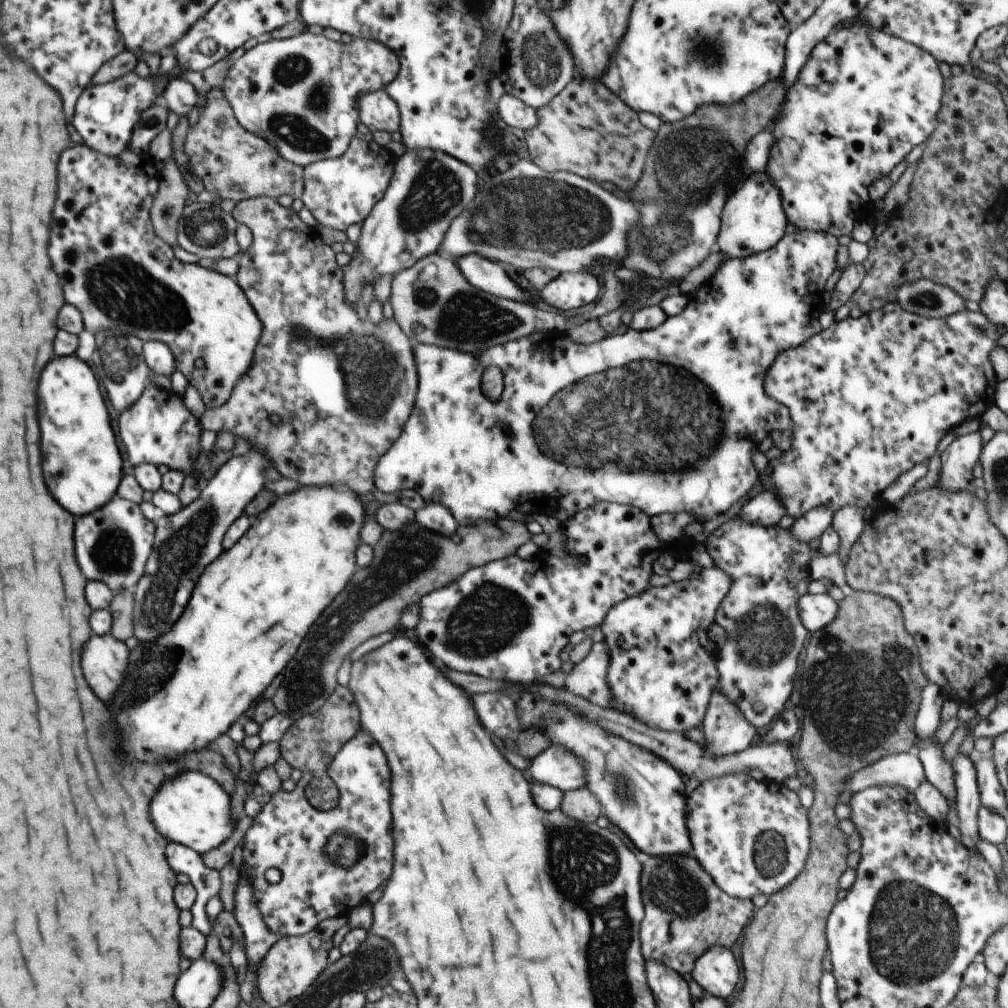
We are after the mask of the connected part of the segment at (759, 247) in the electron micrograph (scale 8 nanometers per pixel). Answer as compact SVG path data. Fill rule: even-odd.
M754 173L748 176L728 197L727 203L721 214L721 227L717 236L717 250L730 256L730 258L744 258L771 249L785 235L785 228L788 226L787 218L782 208L779 192L768 175Z

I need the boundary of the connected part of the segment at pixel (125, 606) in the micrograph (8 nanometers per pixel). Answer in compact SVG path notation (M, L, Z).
M132 590L119 591L114 594L114 600L110 606L111 631L116 640L123 643L133 636L133 609L134 597Z

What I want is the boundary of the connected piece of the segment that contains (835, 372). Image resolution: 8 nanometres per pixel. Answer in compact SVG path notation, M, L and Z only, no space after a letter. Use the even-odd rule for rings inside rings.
M896 302L886 304L878 312L864 313L859 318L848 317L835 321L830 328L811 336L799 347L782 351L768 369L763 381L767 395L788 407L793 424L793 445L784 451L779 459L769 461L766 469L759 472L758 483L764 491L774 493L783 504L785 515L792 516L795 520L818 507L827 506L833 514L846 505L866 510L880 499L882 492L890 484L894 484L901 474L937 454L936 450L940 447L938 442L944 435L970 419L980 419L984 411L995 404L998 380L991 361L991 352L997 347L1000 337L998 325L988 320L982 311L964 309L943 319L929 319L905 311Z

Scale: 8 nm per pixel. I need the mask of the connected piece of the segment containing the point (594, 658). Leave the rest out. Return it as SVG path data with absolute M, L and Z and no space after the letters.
M604 640L594 643L589 654L573 665L565 679L566 688L603 709L612 709L612 693L607 683L610 664L608 645Z

